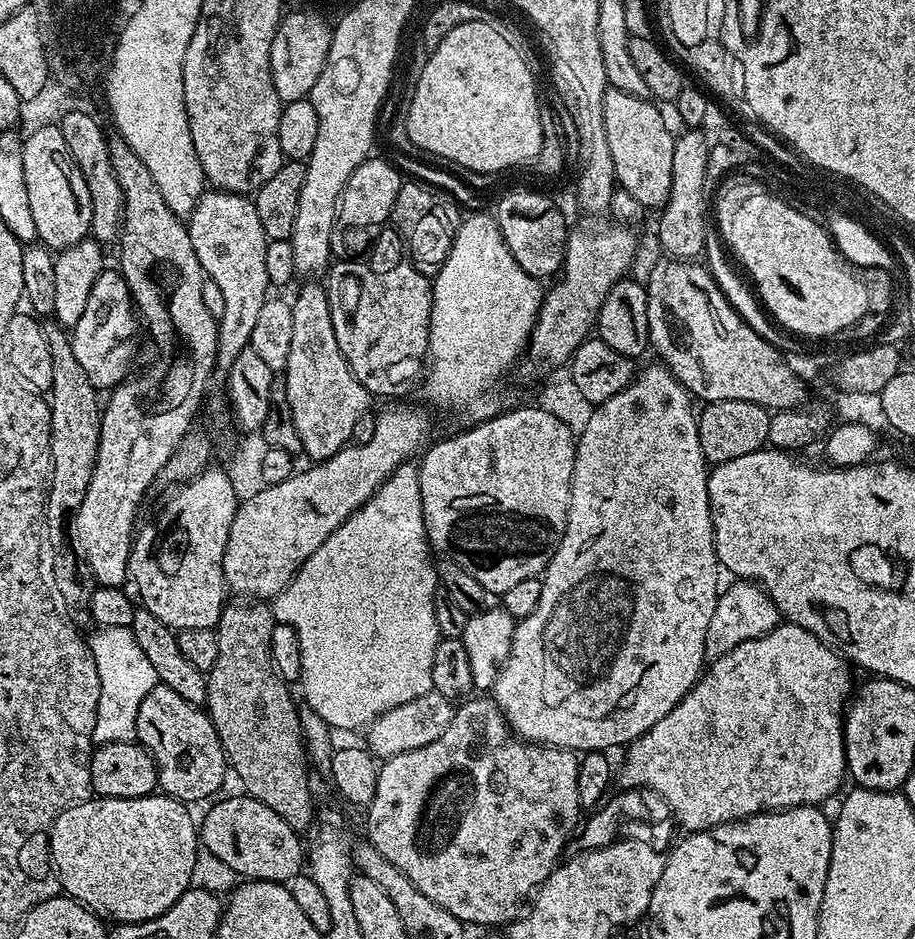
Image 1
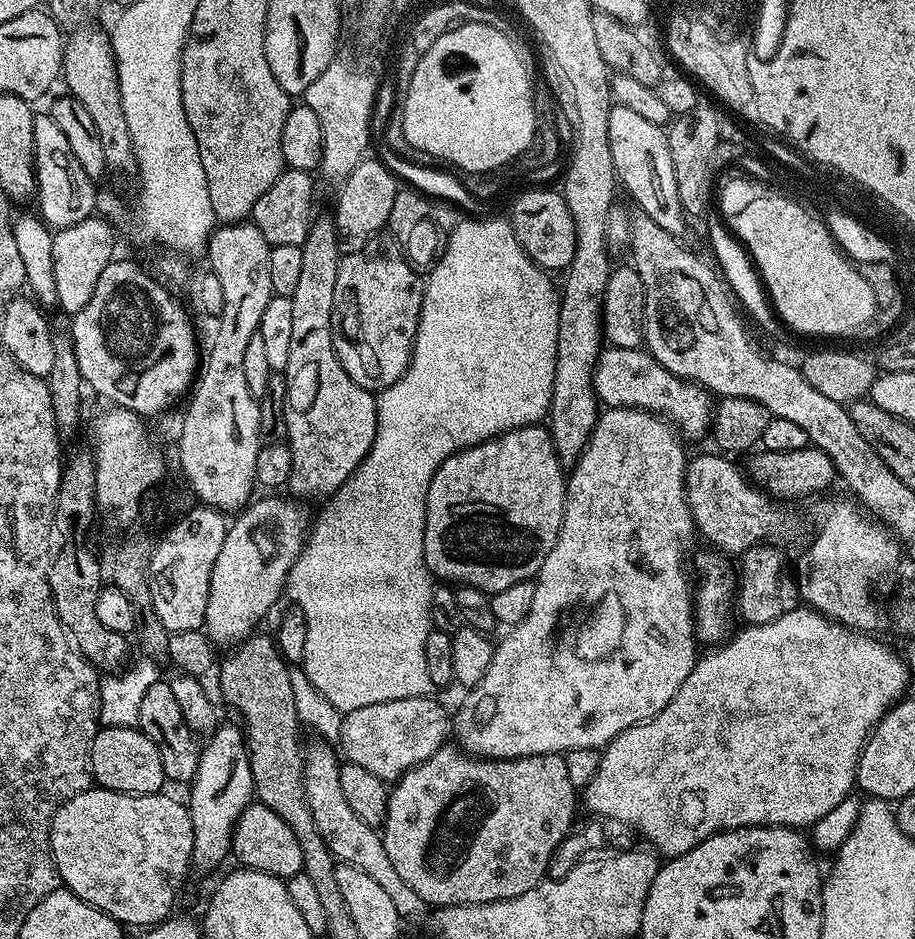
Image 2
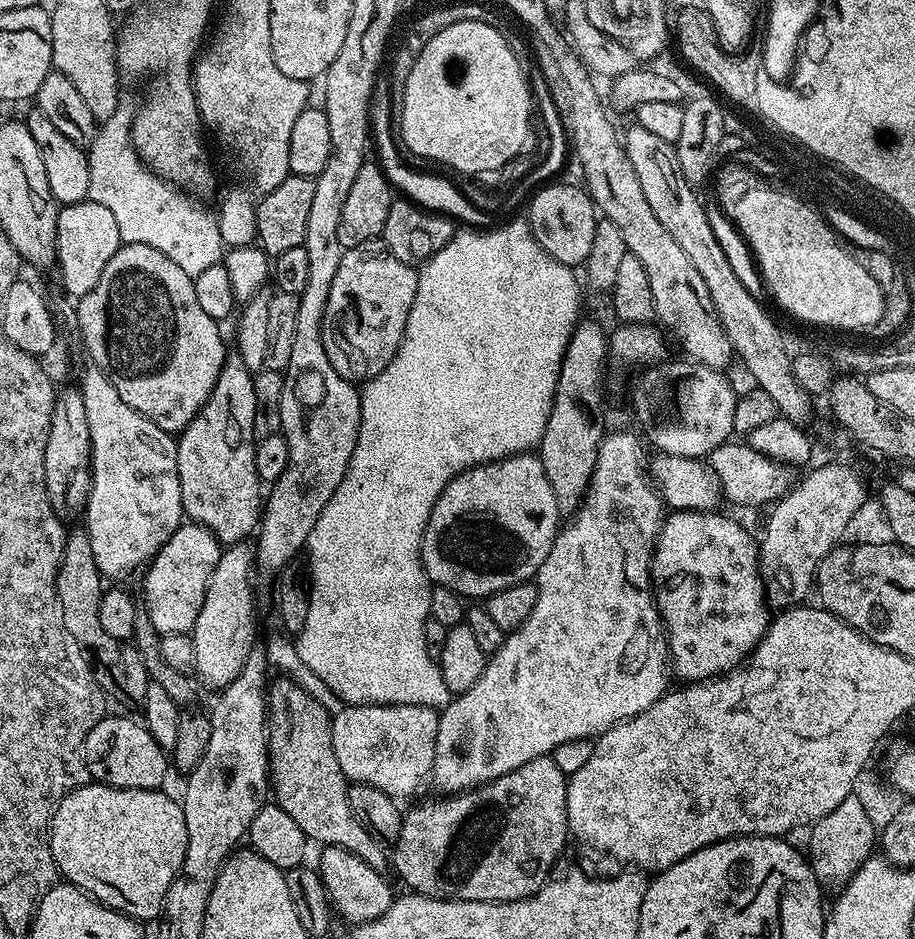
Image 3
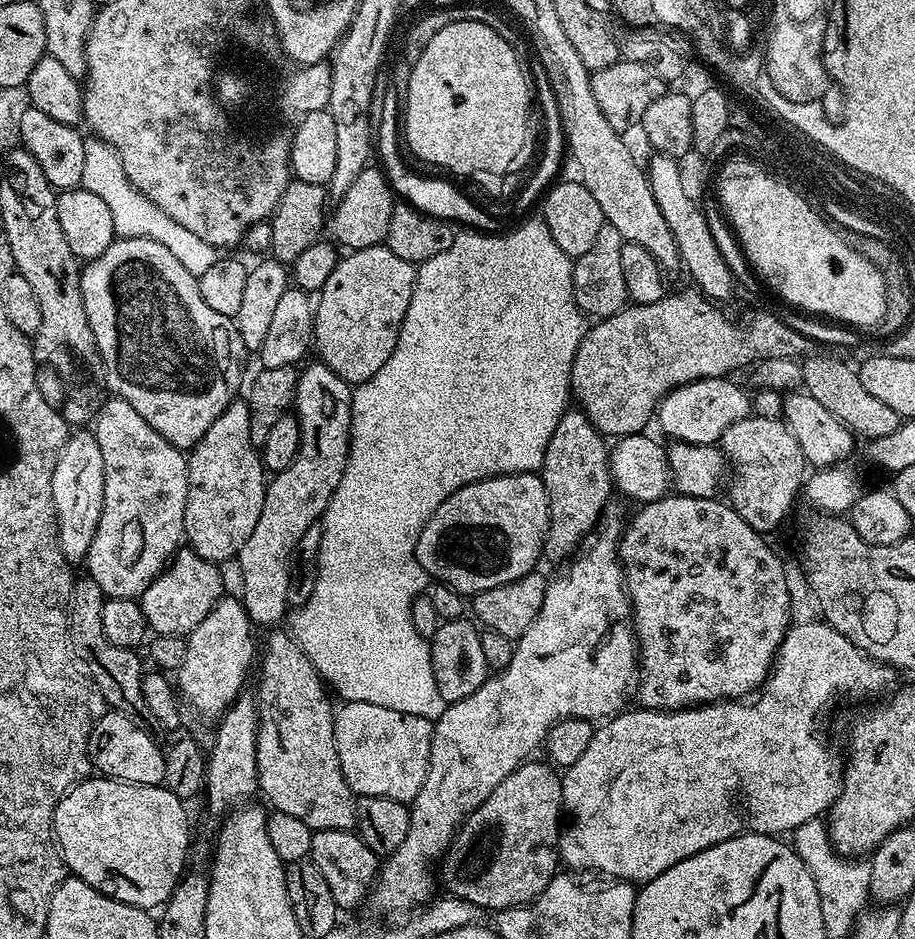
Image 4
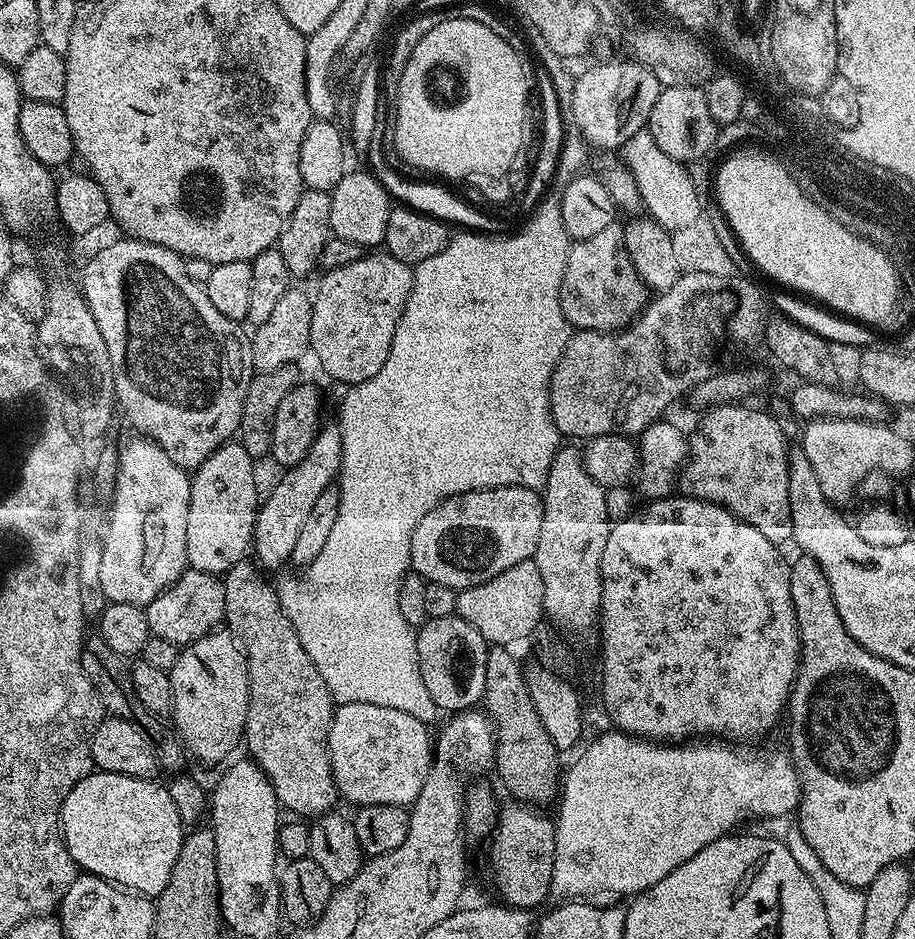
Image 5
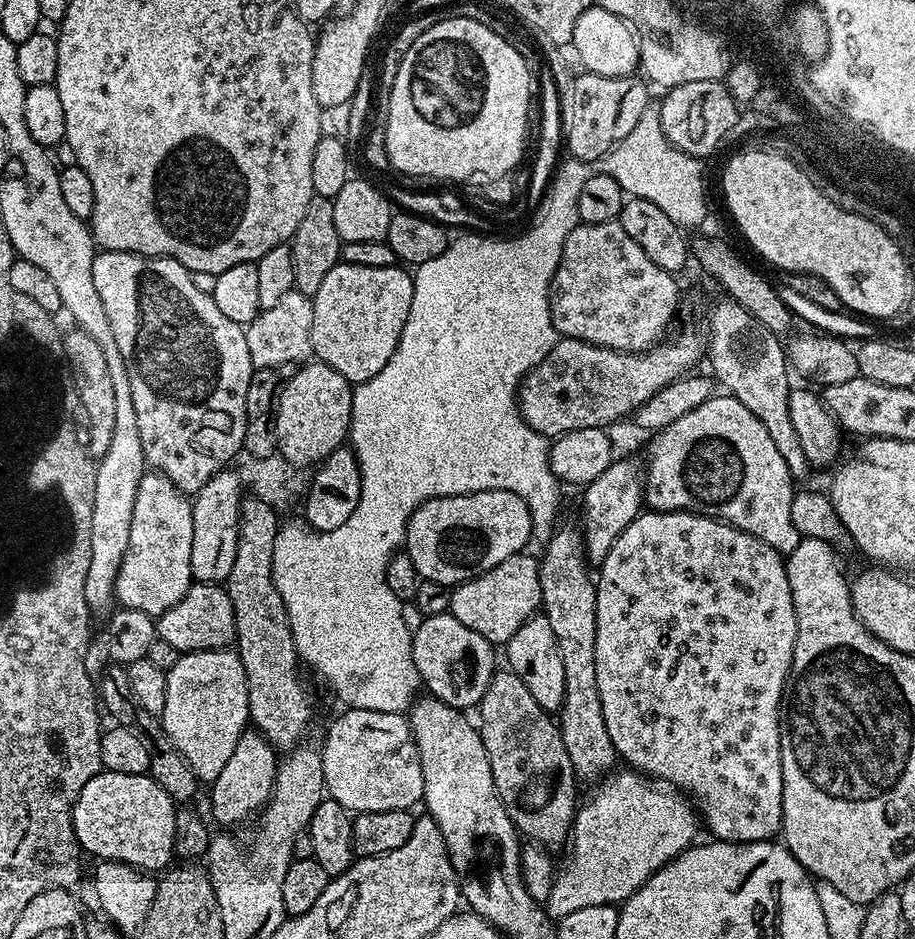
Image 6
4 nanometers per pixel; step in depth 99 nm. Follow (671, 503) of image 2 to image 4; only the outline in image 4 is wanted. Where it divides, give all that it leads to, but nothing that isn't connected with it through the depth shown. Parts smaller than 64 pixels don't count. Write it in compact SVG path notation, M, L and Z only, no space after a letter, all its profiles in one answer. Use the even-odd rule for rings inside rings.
M609 506L604 509L598 527L594 535L563 565L564 568L556 577L551 577L546 586L546 598L542 602L542 610L538 610L538 618L530 622L526 634L522 634L520 639L515 641L512 649L512 657L505 668L499 669L495 674L489 675L470 698L462 698L458 702L447 705L444 713L434 721L432 726L432 745L430 746L430 762L428 763L428 773L426 782L422 782L422 790L410 802L410 830L406 834L406 842L398 846L398 850L392 853L379 865L378 879L372 885L370 893L370 904L376 908L381 908L384 912L404 912L411 913L421 906L427 905L433 899L436 884L438 888L438 872L432 869L432 863L439 861L448 847L452 844L452 839L456 836L456 830L463 824L466 817L472 813L475 808L482 806L490 794L494 794L494 786L502 782L521 764L529 759L528 756L535 748L539 749L544 740L548 737L548 732L560 720L590 720L593 722L603 721L605 718L611 718L625 707L628 695L633 695L634 689L638 684L638 645L636 643L636 634L632 627L632 603L628 601L628 589L624 582L624 565L620 563L620 550L622 547L622 537L626 531L625 521L620 521L620 512L615 506Z

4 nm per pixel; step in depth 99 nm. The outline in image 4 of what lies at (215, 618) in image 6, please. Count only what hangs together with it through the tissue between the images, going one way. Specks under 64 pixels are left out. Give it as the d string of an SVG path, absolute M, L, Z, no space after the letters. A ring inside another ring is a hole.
M184 546L172 557L167 568L159 572L150 586L138 598L149 629L155 635L174 634L187 637L210 614L210 610L225 595L221 569L191 548Z

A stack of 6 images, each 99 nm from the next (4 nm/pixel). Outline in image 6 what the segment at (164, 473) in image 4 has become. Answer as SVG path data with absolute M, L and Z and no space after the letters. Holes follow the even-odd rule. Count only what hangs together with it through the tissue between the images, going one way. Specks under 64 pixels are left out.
M145 471L142 482L138 482L138 494L134 498L134 514L130 518L129 542L124 551L122 566L116 579L116 598L125 608L142 610L154 618L161 616L174 602L186 594L194 581L190 570L190 546L194 542L194 518L192 517L192 500L179 492L161 472Z

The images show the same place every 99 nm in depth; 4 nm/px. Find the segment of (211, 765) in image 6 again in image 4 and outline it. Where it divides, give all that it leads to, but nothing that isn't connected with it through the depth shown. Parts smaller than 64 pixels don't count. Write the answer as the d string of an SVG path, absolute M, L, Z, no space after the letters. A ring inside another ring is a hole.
M228 594L186 637L186 658L182 658L182 666L175 673L174 680L179 695L202 717L223 716L225 710L245 691L244 679L248 676L248 667L254 664L252 631L254 625L248 619L243 603Z

